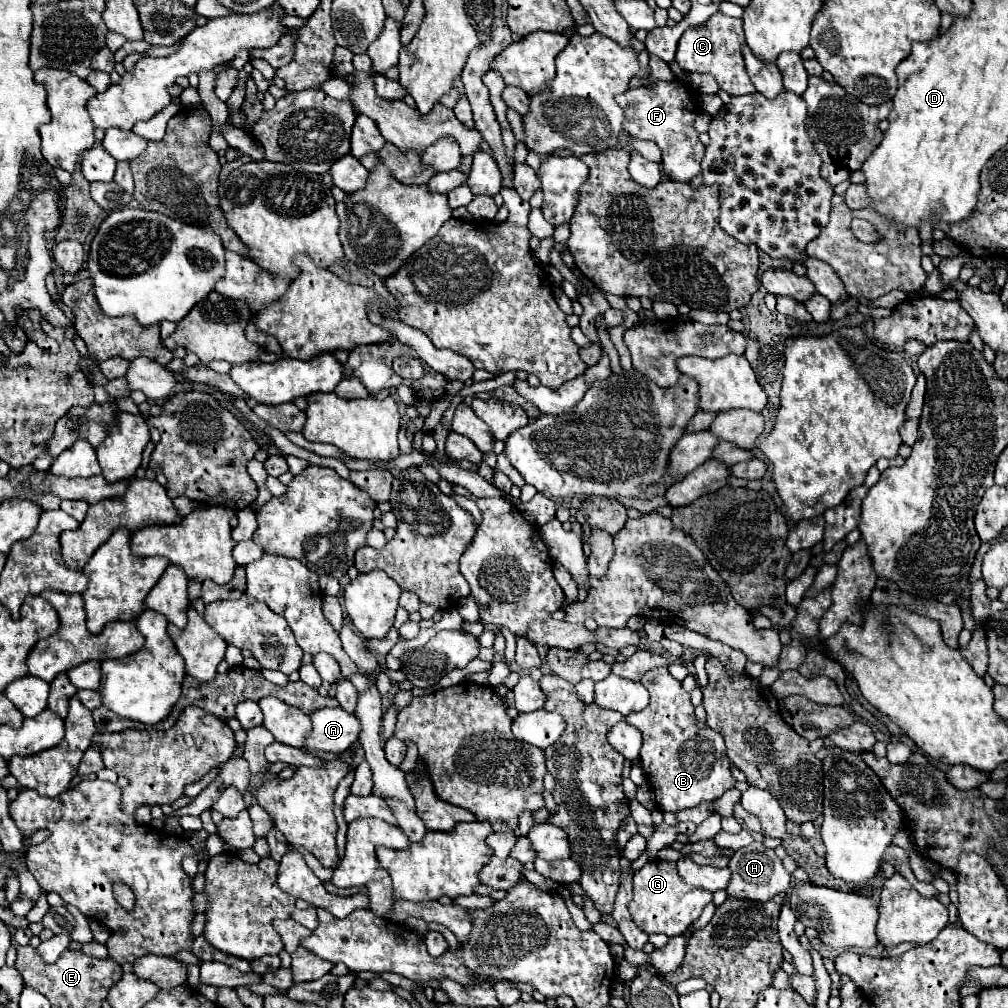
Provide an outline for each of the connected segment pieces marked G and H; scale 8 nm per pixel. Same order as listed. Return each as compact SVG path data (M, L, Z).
M649 860L639 872L635 872L635 886L633 886L633 902L629 906L633 922L647 934L667 934L677 936L683 934L703 912L703 906L707 906L713 900L713 894L687 886L677 872L677 864L665 862L665 860Z
M753 840L749 846L737 850L731 856L729 862L729 870L731 870L731 882L727 886L727 896L729 898L739 898L739 900L753 900L753 902L767 902L771 900L775 894L779 892L787 892L789 884L791 884L791 876L787 874L787 870L781 864L781 858L767 848L761 840Z

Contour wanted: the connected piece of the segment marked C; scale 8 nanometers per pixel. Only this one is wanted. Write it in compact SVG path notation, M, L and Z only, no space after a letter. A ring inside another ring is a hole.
M717 12L709 18L709 26L691 26L683 32L675 60L687 72L711 74L717 80L719 88L731 96L753 94L755 86L751 84L747 70L745 70L745 64L743 64L741 42L745 42L743 20L741 18L729 18L721 12Z

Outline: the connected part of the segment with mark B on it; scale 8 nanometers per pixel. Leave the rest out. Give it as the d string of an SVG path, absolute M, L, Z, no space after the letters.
M655 668L641 678L641 684L649 690L651 702L645 710L629 714L625 720L639 728L643 734L641 766L647 782L655 792L655 802L661 812L679 812L695 808L701 802L721 798L735 786L731 774L731 762L725 756L723 736L711 730L705 722L699 722L693 714L689 694L683 690L667 668Z

